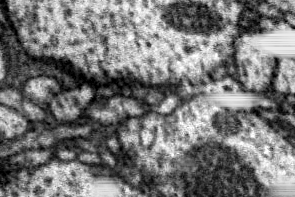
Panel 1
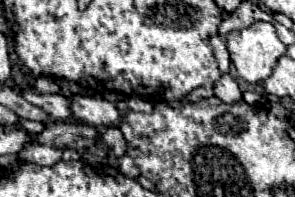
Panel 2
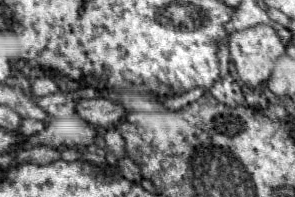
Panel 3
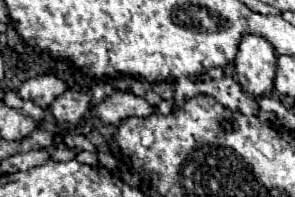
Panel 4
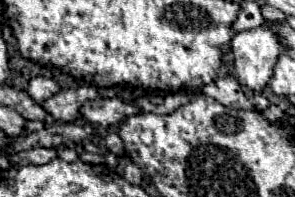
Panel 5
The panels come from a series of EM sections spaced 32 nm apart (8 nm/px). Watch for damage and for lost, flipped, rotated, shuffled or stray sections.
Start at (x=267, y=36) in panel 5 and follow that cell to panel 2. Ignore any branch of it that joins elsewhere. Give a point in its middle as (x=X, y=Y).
(x=254, y=51)

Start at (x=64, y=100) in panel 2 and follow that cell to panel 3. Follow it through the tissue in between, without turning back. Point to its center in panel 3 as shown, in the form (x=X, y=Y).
(x=61, y=106)

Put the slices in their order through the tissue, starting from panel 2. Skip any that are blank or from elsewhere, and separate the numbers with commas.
2, 3, 5, 1, 4

